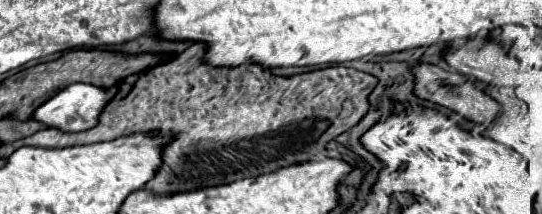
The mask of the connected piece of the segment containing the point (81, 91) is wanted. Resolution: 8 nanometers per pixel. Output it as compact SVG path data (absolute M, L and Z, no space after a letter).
M71 84L65 90L61 90L59 94L55 94L53 98L49 98L39 108L35 108L31 118L35 122L41 122L43 126L51 126L51 128L57 128L57 130L63 130L69 134L81 132L81 130L91 130L93 126L97 126L105 104L115 96L117 91L117 87L104 89L97 88L93 84Z

